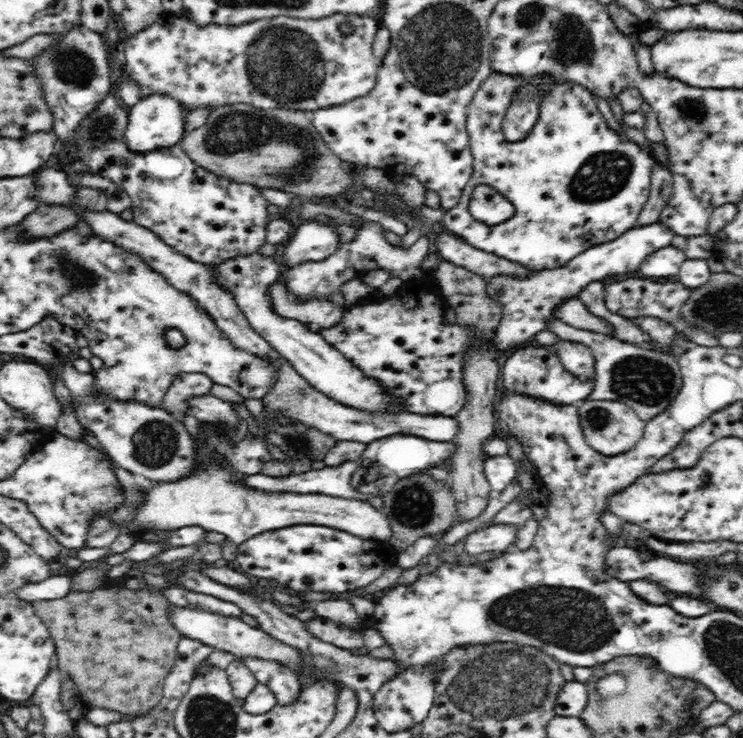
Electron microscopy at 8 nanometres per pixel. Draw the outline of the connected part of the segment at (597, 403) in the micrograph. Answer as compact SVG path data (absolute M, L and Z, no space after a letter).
M590 400L578 405L579 421L585 441L600 454L615 457L633 449L645 432L646 421L622 402L612 400Z

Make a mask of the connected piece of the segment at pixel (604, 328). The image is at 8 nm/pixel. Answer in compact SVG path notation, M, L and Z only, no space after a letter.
M570 297L568 301L556 310L557 317L569 326L584 331L600 332L613 337L613 326L602 317L598 317L588 310L578 297Z

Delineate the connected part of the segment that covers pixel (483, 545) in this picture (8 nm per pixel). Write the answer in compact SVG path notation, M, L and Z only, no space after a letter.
M491 524L483 529L476 529L463 539L463 548L468 555L482 552L504 552L516 546L517 526L506 524Z

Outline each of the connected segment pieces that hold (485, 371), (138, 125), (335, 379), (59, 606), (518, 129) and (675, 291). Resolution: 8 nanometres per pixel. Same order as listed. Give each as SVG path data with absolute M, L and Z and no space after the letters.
M474 352L469 355L465 366L464 383L468 388L465 408L455 416L459 431L454 437L455 451L452 455L450 475L452 494L457 502L456 522L474 519L486 508L492 488L484 475L485 454L482 453L482 442L494 434L494 398L496 398L496 382L498 382L500 368L489 353Z
M166 96L141 97L127 111L127 126L123 132L123 140L132 153L160 151L181 142L185 136L184 126L186 113L180 109L178 101Z
M256 252L229 258L208 268L211 269L215 280L235 298L235 304L249 320L251 328L286 358L315 390L355 410L368 413L398 413L398 410L390 410L390 406L386 406L386 398L378 394L378 386L374 386L374 382L366 382L366 378L362 378L363 373L354 370L354 366L350 366L350 362L346 362L347 359L342 358L342 354L326 343L319 333L310 331L300 321L277 313L276 307L273 306L272 286L280 280L283 271L272 257Z
M123 578L113 581L111 585L103 586L93 591L69 592L64 598L54 600L42 600L31 602L35 614L38 615L47 626L51 640L54 641L57 652L56 665L62 674L67 674L76 684L77 692L80 696L79 704L87 708L105 708L114 710L115 713L130 716L130 714L142 715L147 713L153 706L156 706L163 698L163 684L170 669L174 666L177 658L177 644L181 640L181 635L175 631L171 623L171 610L174 604L167 601L155 590L130 590L123 584Z
M543 72L542 74L535 74L530 76L523 76L523 75L506 75L506 76L514 76L516 80L516 88L514 91L511 92L511 102L507 105L507 111L505 112L505 117L503 118L503 126L502 126L502 133L505 135L505 139L508 142L516 142L526 138L531 134L531 131L534 129L534 126L537 125L538 117L541 114L541 101L544 100L546 96L558 84L563 82L563 80L558 79L554 75L550 75L548 72Z
M628 278L624 282L605 282L604 294L606 306L614 313L628 319L637 316L652 316L668 321L678 332L690 338L694 345L716 347L719 344L718 337L709 334L702 328L691 328L680 315L680 306L688 300L690 296L688 287L682 286L680 282L652 282L652 280L642 280L642 278Z

